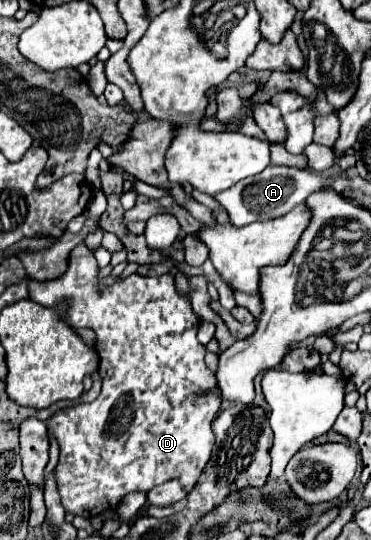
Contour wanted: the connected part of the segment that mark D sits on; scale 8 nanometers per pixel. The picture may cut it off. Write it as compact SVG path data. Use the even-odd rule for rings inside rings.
M79 244L73 252L71 252L71 258L69 258L69 268L67 272L57 278L57 280L49 280L49 282L35 282L35 280L29 280L29 296L33 302L37 304L43 304L43 306L57 306L57 304L67 304L65 308L65 322L69 322L71 326L75 328L91 328L95 334L97 334L97 342L95 342L95 350L99 354L99 374L103 378L103 388L101 388L101 394L89 402L89 404L79 404L79 406L73 406L73 408L65 408L65 410L59 410L57 414L53 414L47 422L49 426L49 432L57 438L59 442L59 448L61 448L61 454L59 454L59 464L57 464L57 484L59 484L59 494L61 494L61 504L67 512L73 512L75 516L83 516L83 518L93 518L97 514L103 514L111 508L117 508L117 504L123 500L125 494L129 492L135 492L135 490L143 490L143 492L149 492L153 486L159 486L167 480L181 480L183 488L187 492L191 492L193 484L197 482L197 478L201 476L205 464L209 462L211 458L211 450L213 450L213 444L215 444L215 436L213 436L213 430L211 430L211 422L215 418L215 414L219 412L221 408L221 402L199 402L201 398L201 392L217 392L217 378L211 370L207 370L205 366L205 346L197 340L197 328L199 328L199 318L197 314L191 310L189 306L189 298L181 296L175 288L175 280L171 274L163 274L159 278L145 278L145 276L139 276L139 274L131 274L129 278L125 278L123 282L115 282L113 286L105 288L103 292L99 292L99 268L97 268L97 262L93 258L93 254L89 252L89 248L85 244Z

